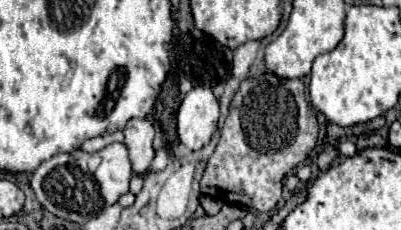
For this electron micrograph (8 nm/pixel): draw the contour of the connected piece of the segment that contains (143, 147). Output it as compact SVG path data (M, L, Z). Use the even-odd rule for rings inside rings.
M147 118L129 120L129 124L123 130L125 134L125 146L129 150L129 158L133 164L133 172L145 172L155 156L153 150L153 136L155 126Z

